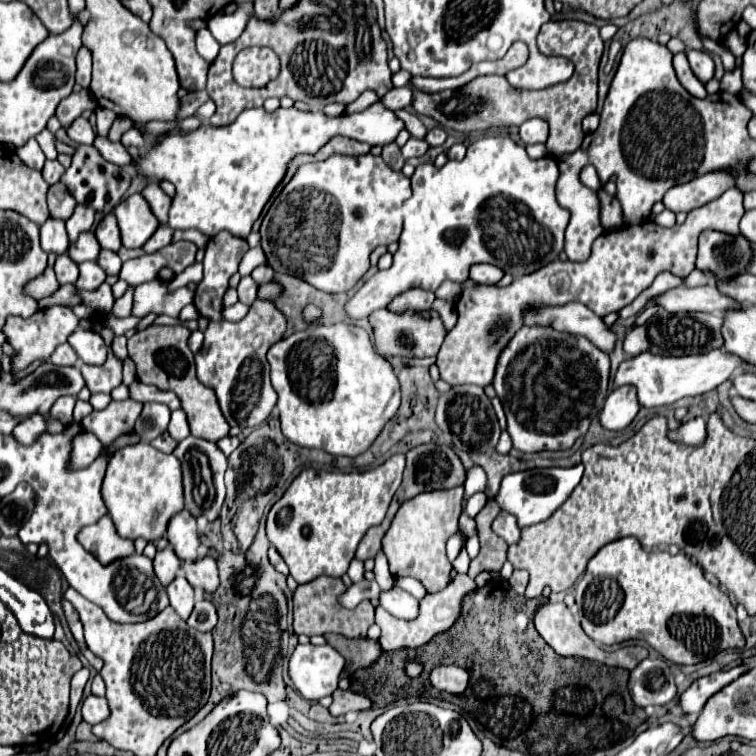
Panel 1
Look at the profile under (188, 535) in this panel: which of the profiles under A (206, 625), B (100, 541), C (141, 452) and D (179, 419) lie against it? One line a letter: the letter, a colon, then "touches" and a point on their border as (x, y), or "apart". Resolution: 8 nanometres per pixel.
A: apart
B: apart
C: touches (170, 520)
D: apart

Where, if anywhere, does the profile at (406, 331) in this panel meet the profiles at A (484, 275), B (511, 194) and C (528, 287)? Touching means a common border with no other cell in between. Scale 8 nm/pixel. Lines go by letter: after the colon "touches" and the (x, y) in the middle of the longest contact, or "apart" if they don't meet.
A: apart
B: touches (376, 309)
C: touches (440, 344)

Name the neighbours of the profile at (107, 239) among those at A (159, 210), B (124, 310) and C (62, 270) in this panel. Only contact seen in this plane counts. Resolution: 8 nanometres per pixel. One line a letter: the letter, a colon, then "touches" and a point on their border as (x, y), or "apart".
A: apart
B: apart
C: apart

